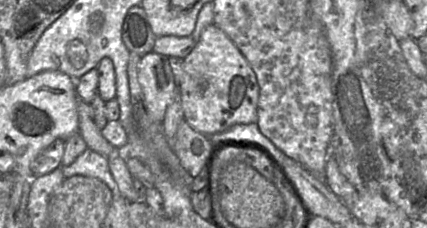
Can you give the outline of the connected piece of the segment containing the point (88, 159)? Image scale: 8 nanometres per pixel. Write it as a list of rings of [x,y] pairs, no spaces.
[[[87,148],[72,164],[60,167],[64,179],[76,175],[97,178],[103,181],[114,194],[118,194],[115,182],[108,164],[108,158]]]

